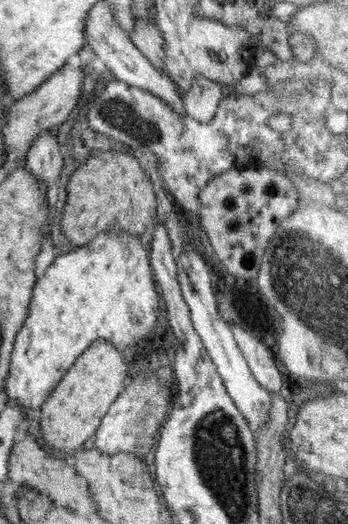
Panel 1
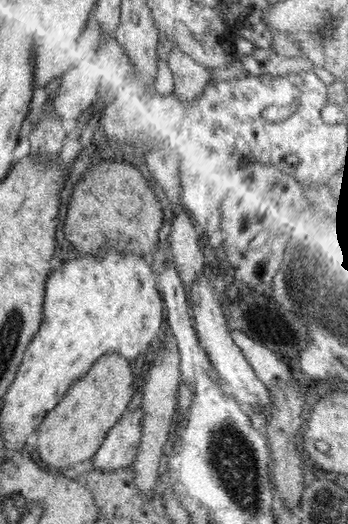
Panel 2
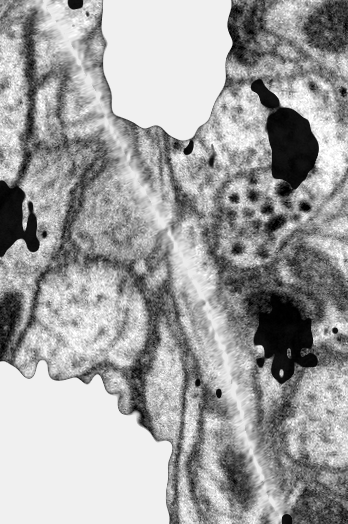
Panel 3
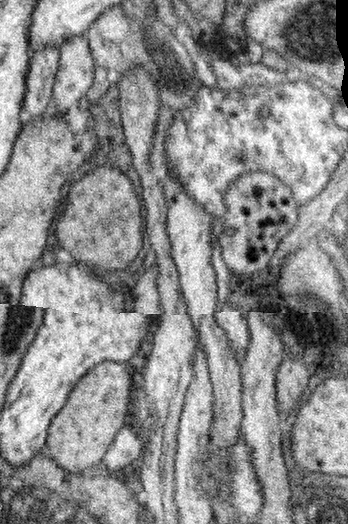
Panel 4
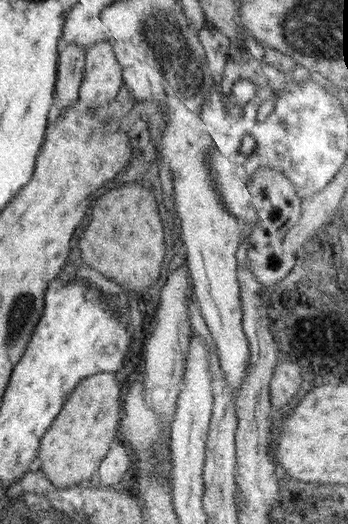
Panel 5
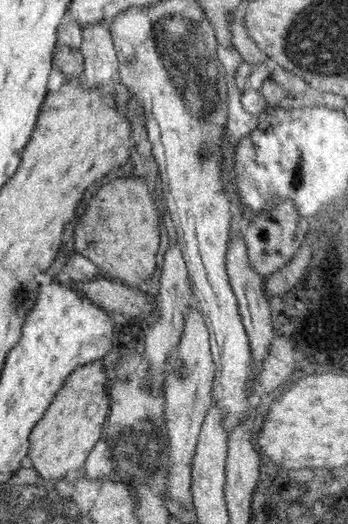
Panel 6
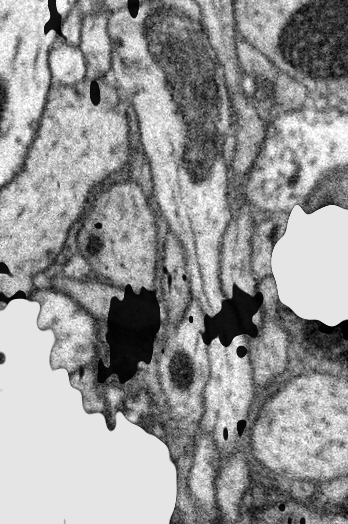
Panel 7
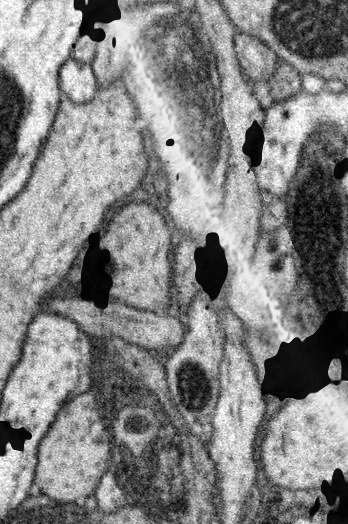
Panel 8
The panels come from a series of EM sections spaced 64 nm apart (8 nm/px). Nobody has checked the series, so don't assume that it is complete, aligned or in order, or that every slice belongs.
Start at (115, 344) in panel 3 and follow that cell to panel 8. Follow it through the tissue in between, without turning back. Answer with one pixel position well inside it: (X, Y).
(57, 364)

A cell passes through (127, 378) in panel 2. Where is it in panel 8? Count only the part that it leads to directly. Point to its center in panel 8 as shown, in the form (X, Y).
(74, 455)

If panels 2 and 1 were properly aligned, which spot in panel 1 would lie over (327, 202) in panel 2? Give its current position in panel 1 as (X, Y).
(330, 211)

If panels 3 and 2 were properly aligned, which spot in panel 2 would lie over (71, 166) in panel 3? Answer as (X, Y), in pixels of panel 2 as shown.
(67, 164)

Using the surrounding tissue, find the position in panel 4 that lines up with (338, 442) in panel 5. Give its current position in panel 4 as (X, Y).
(343, 433)

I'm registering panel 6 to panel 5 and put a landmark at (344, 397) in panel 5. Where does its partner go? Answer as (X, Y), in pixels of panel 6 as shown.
(337, 388)

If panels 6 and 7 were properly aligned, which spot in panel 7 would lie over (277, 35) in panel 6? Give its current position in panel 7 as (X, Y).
(275, 34)

